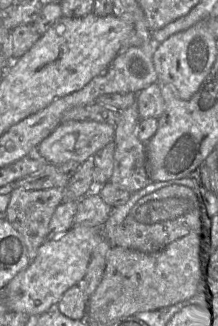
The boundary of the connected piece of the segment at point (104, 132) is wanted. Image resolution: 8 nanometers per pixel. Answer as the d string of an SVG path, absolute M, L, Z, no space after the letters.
M70 121L59 124L42 140L34 155L58 166L68 161L81 164L111 142L115 142L115 125Z

